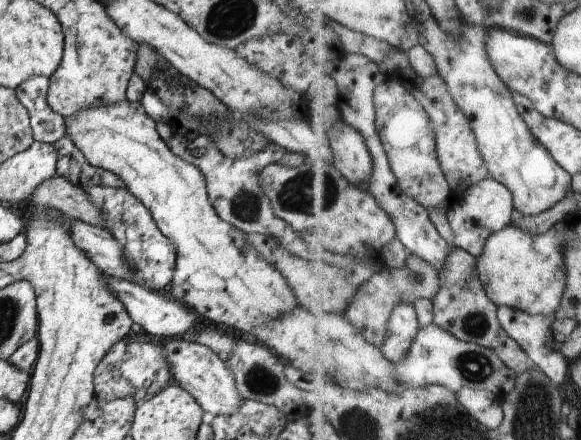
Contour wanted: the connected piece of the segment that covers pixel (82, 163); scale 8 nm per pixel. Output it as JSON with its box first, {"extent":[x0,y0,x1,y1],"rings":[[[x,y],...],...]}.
{"extent":[53,134,124,188],"rings":[[[66,134],[53,146],[58,150],[57,173],[71,184],[82,188],[90,186],[106,186],[122,188],[124,183],[111,171],[93,166],[80,151],[80,148]]]}

